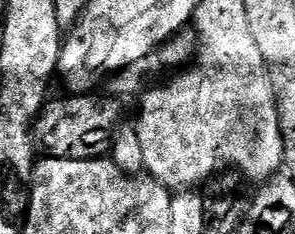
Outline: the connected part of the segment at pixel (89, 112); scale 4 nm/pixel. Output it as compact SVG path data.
M73 94L73 95L77 95L77 96L71 96L65 100L55 100L52 102L52 104L50 101L50 103L48 103L46 107L44 107L37 121L38 143L42 145L42 147L44 144L44 146L47 147L49 151L51 151L48 153L50 153L50 155L54 157L54 159L57 159L57 160L97 160L97 159L106 157L108 153L112 151L112 144L114 142L114 134L118 130L120 123L122 123L125 118L125 116L123 116L122 106L119 105L117 101L110 100L110 98L115 99L115 98L112 98L110 95L107 95L108 97L107 96L79 96L83 94Z

